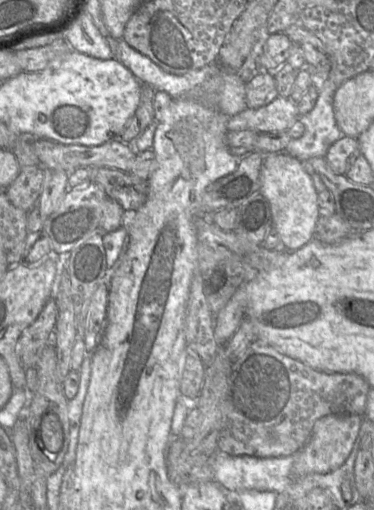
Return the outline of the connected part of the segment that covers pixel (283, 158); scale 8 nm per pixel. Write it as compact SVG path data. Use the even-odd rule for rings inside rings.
M286 151L266 154L261 165L259 192L270 205L272 226L277 230L284 250L296 251L314 238L321 210L318 204L318 192L304 168L303 161Z

